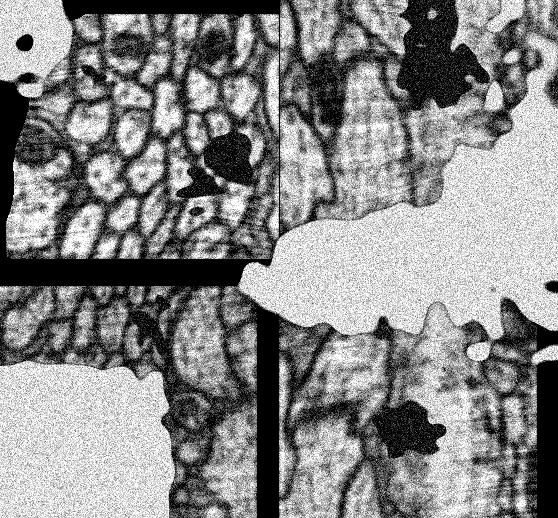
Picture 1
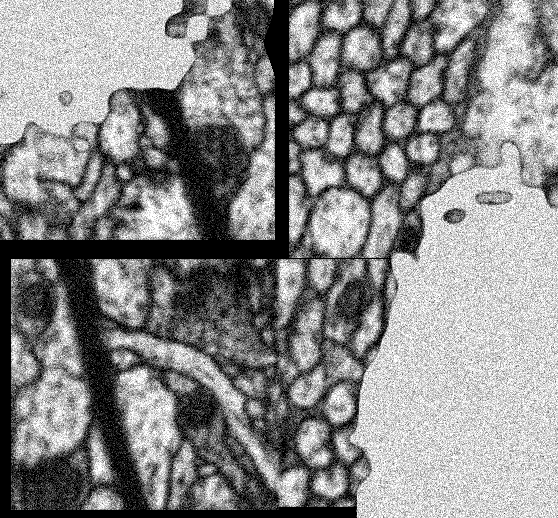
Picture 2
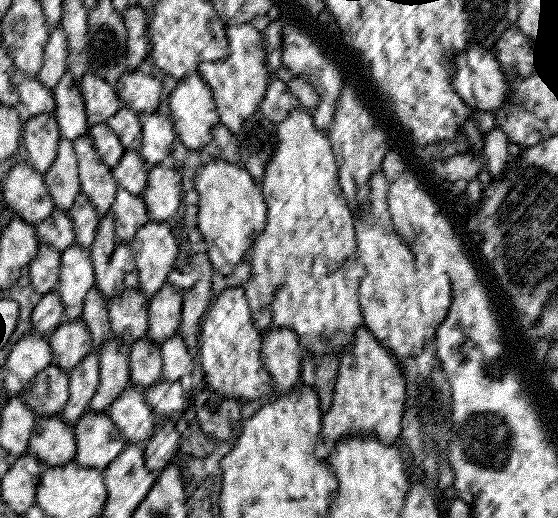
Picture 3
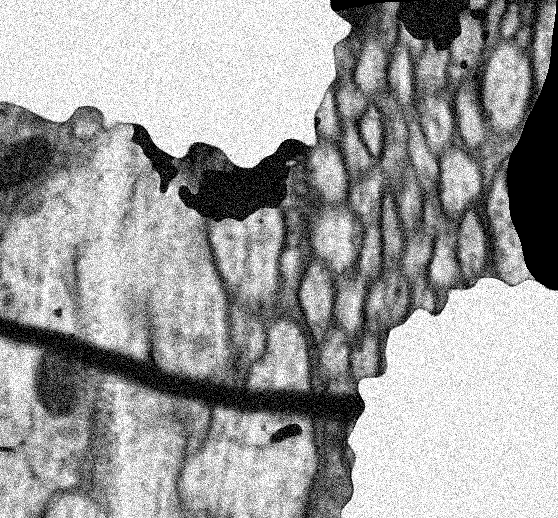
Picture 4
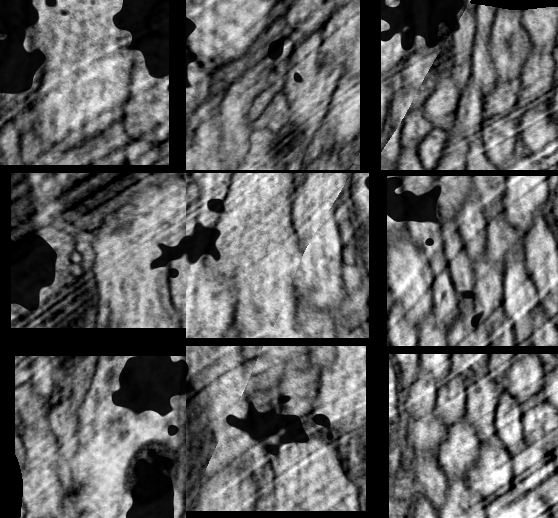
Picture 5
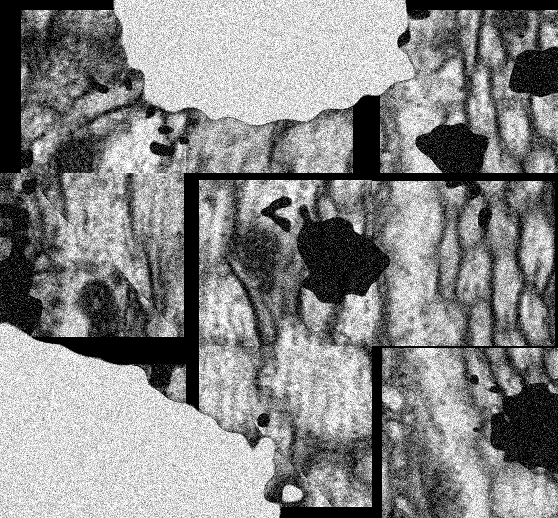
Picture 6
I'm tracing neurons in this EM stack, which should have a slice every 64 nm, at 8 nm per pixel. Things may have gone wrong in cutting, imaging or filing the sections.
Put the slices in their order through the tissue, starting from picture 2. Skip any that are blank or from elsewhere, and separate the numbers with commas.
2, 6, 1, 3, 5, 4

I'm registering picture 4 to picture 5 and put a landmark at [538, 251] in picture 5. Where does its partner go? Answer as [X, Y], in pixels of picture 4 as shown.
[467, 242]

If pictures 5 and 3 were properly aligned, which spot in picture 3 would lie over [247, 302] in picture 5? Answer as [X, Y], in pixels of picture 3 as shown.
[350, 309]

